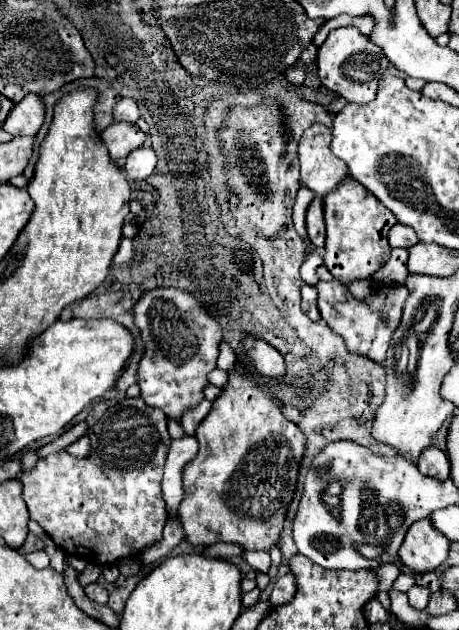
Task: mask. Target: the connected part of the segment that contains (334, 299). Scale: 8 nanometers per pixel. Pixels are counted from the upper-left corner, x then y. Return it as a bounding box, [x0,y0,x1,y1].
[316,280,408,362]

